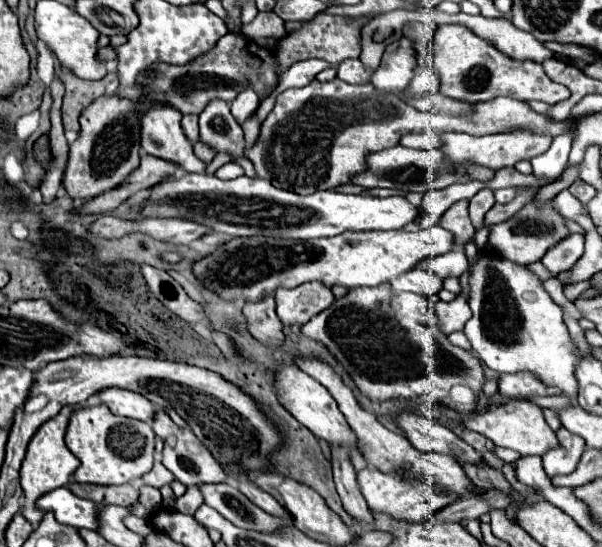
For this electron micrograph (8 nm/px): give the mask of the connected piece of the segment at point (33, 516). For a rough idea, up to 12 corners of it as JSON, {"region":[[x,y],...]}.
{"region":[[73,407],[33,435],[21,465],[23,517],[39,525],[33,503],[63,487],[79,467],[63,435]]}

